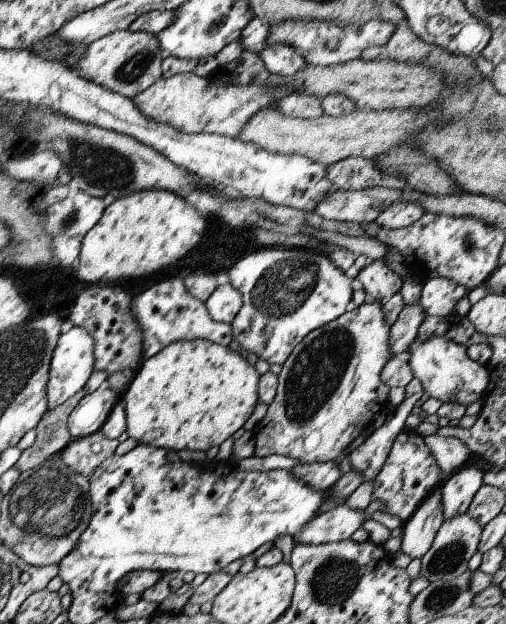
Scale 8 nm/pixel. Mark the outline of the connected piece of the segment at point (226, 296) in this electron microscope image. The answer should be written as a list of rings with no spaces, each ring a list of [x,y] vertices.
[[[224,284],[218,286],[214,293],[205,301],[210,317],[222,324],[231,324],[238,315],[243,304],[240,292],[231,286]]]

